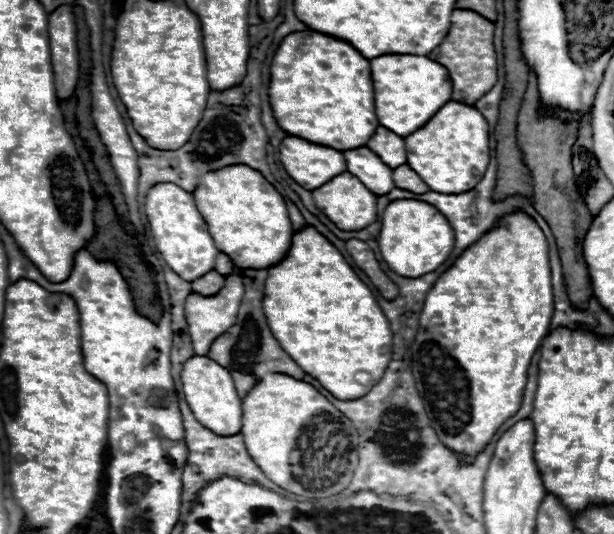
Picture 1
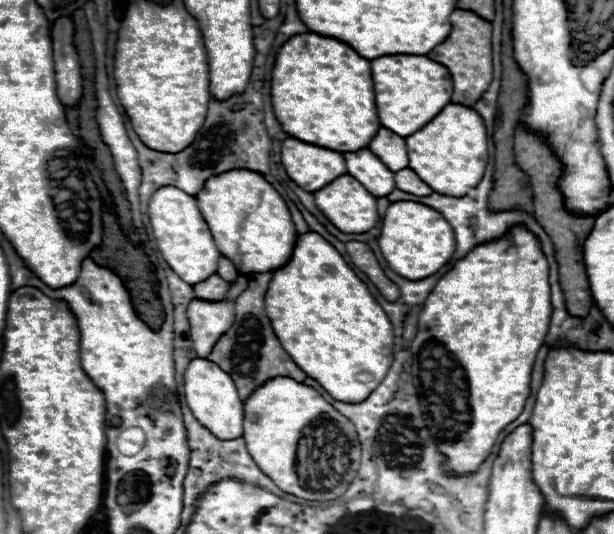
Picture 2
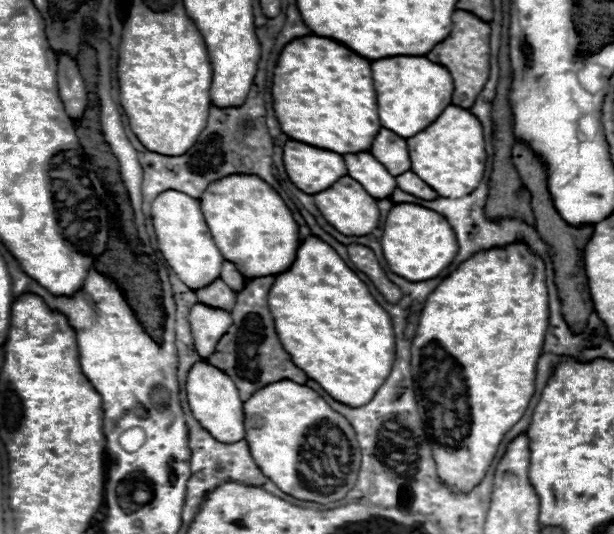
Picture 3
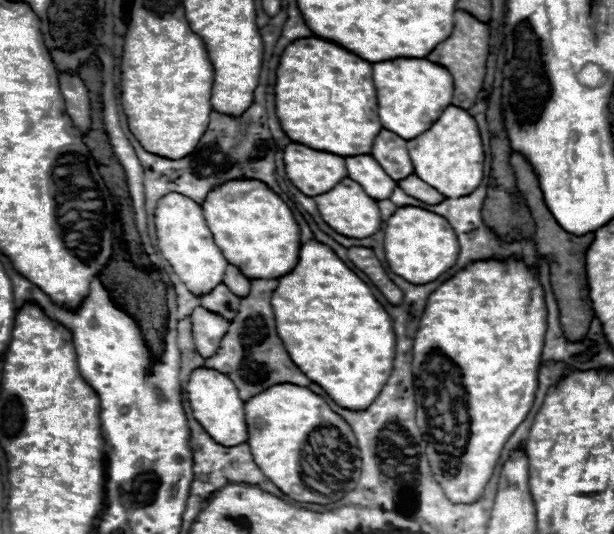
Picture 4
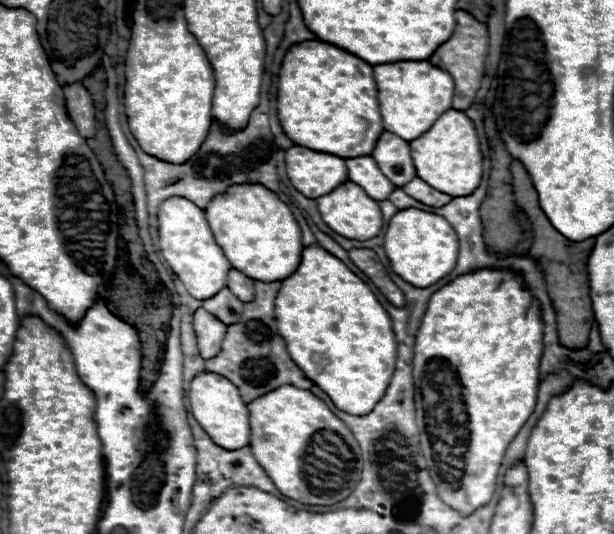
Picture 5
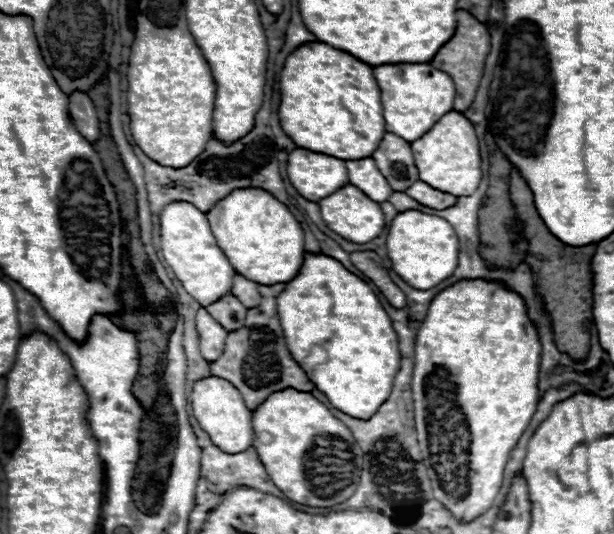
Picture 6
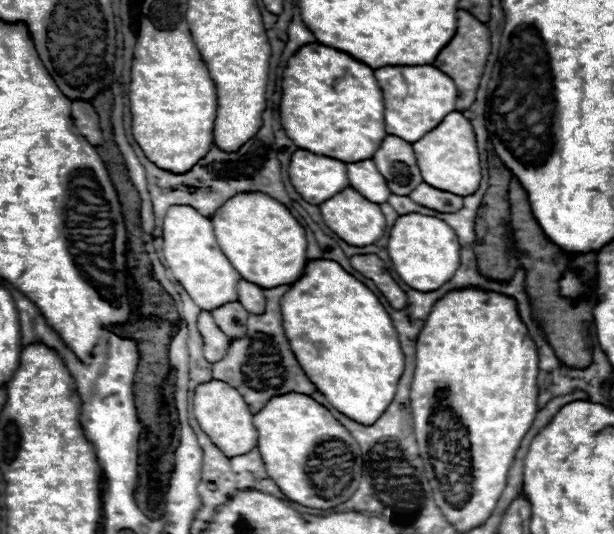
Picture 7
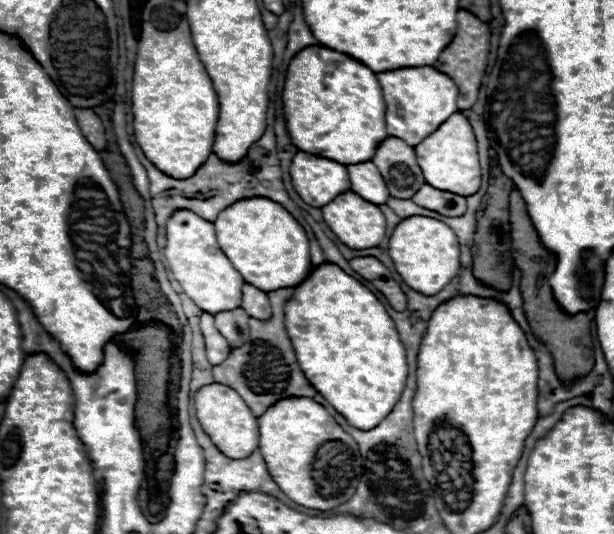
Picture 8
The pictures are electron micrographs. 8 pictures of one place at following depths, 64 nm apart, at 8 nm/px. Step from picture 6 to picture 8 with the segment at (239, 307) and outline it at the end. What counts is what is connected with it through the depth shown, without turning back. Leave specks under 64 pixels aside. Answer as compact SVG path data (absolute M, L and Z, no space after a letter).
M242 308L234 310L224 310L214 316L216 328L220 330L222 336L226 336L228 344L236 348L236 344L244 344L248 340L248 314Z

